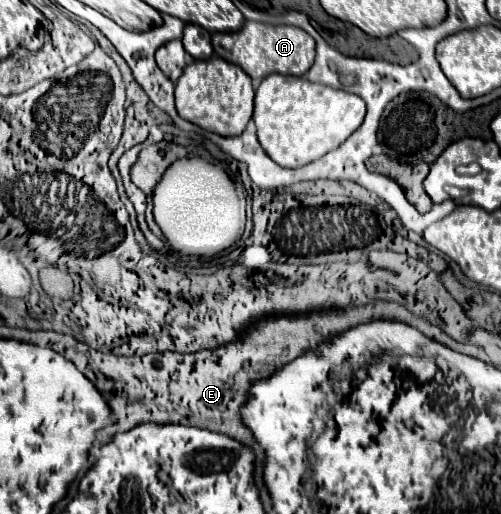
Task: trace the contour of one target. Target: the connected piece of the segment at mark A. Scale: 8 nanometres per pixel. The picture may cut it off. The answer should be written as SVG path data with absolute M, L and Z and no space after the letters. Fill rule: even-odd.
M246 22L238 32L212 34L214 52L240 66L250 78L262 80L268 74L306 76L314 62L314 38L296 26L272 26L264 22Z

